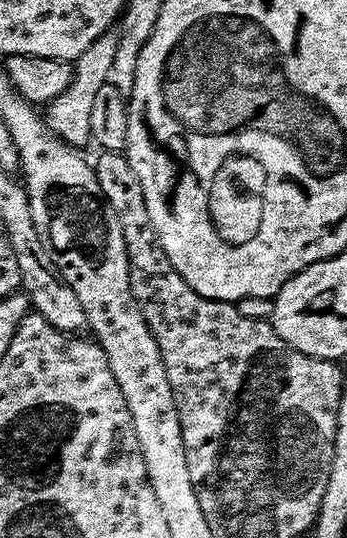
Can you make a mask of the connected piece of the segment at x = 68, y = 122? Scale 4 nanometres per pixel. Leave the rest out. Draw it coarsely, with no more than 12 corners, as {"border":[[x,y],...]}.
{"border":[[116,33],[72,63],[73,79],[44,107],[46,126],[72,148],[90,141],[91,108],[109,81]]}

